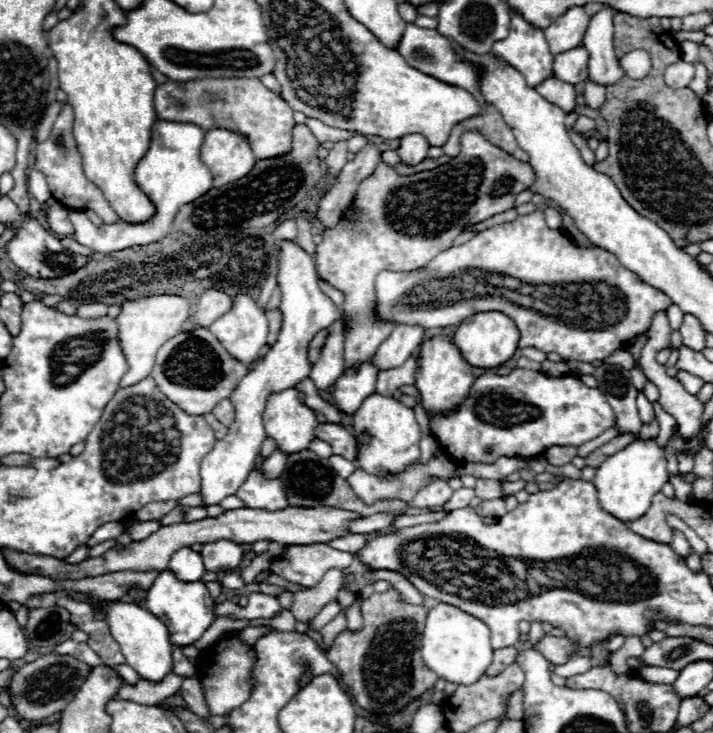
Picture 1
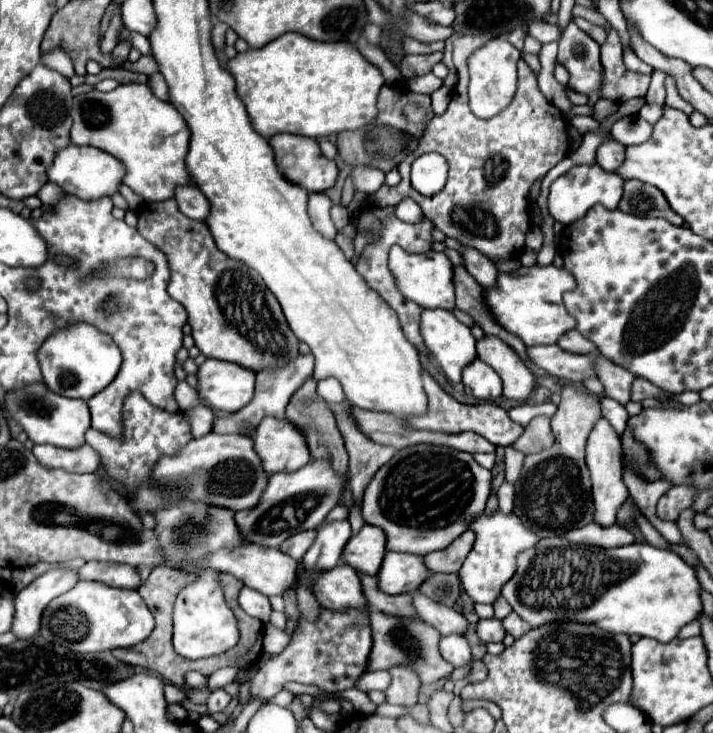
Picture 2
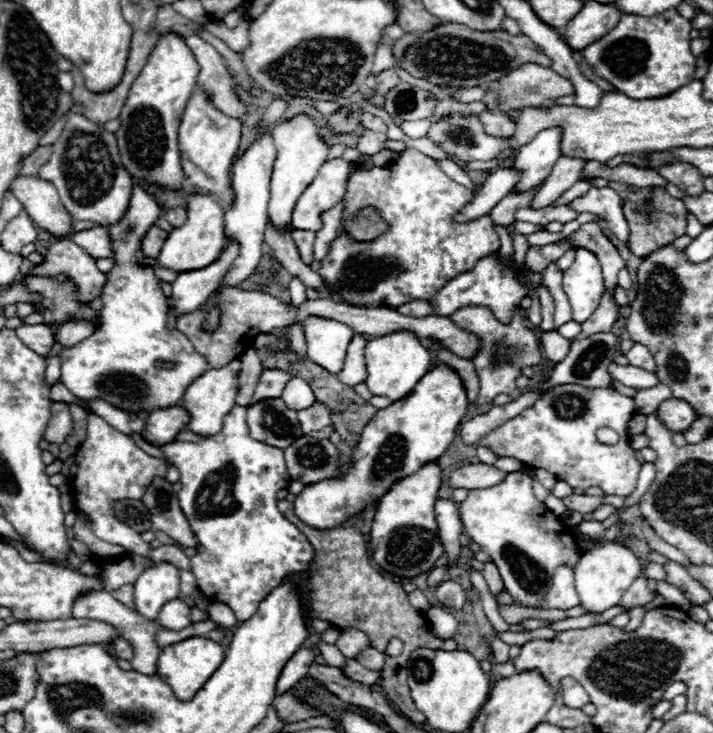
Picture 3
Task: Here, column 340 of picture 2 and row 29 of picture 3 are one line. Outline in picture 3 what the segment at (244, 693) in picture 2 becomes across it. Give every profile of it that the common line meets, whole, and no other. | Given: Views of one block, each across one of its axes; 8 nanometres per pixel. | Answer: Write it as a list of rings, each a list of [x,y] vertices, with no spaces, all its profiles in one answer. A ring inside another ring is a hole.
[[[674,8],[658,14],[658,16],[634,16],[624,14],[620,22],[600,40],[588,44],[584,48],[584,60],[592,66],[592,70],[608,80],[612,86],[616,86],[622,94],[634,100],[646,100],[646,98],[660,98],[668,96],[680,86],[686,86],[694,80],[694,68],[696,68],[696,56],[690,52],[690,20],[682,18]]]

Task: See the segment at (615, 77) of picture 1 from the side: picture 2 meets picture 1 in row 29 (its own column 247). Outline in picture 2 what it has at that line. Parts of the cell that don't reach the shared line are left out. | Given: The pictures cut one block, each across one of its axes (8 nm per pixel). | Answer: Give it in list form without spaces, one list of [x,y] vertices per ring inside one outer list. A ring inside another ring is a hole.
[[[242,588],[240,590],[240,596],[238,596],[238,602],[242,606],[242,610],[254,618],[258,618],[262,624],[268,624],[268,618],[270,618],[270,602],[264,594],[252,590],[252,588]]]

